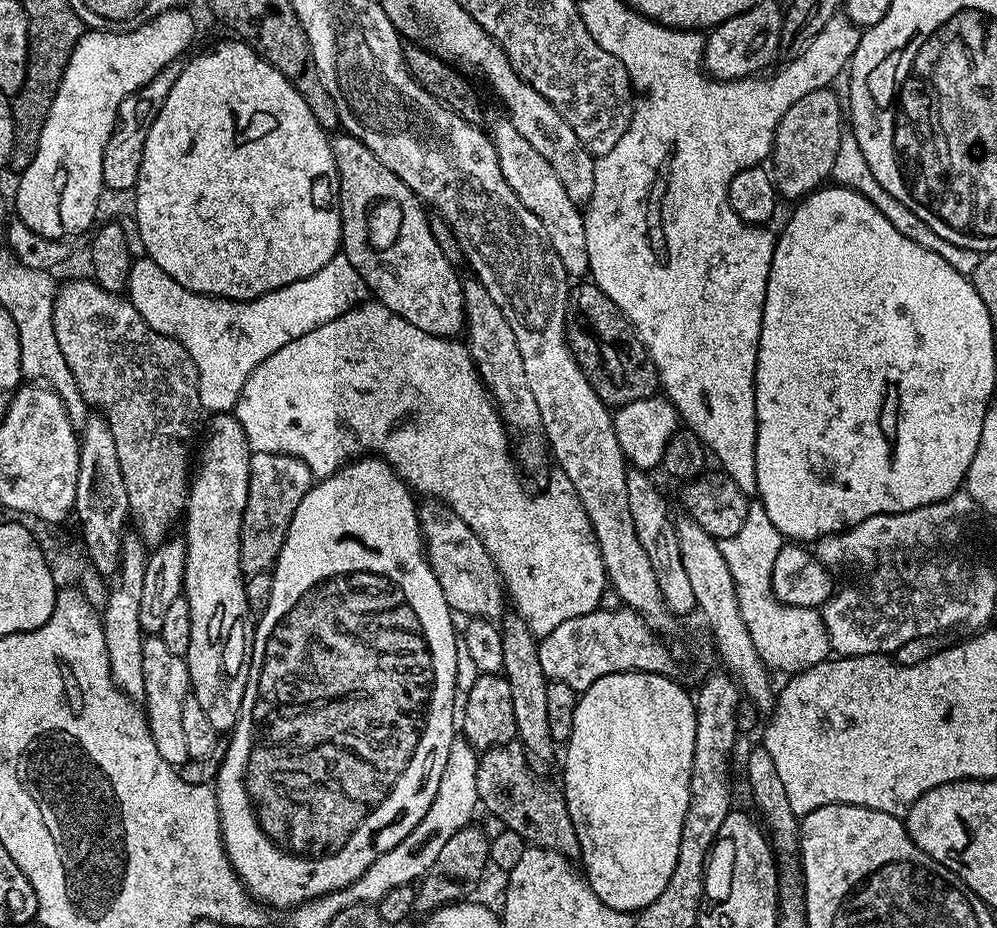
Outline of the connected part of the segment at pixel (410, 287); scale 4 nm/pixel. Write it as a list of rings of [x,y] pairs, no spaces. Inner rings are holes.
[[[336,134],[331,137],[332,153],[336,163],[336,173],[340,179],[340,222],[342,225],[342,255],[351,262],[354,270],[362,274],[369,293],[388,307],[391,312],[406,318],[410,326],[418,326],[418,330],[426,330],[426,334],[435,336],[457,335],[456,331],[465,327],[464,323],[464,285],[461,277],[456,277],[457,269],[438,250],[438,242],[434,242],[434,234],[430,234],[428,212],[422,201],[416,197],[356,136]]]

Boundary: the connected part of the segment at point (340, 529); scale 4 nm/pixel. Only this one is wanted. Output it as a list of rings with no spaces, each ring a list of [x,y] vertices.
[[[367,455],[361,459],[351,461],[338,469],[333,476],[327,476],[324,480],[316,480],[312,489],[304,495],[302,502],[298,502],[298,510],[294,510],[294,518],[290,522],[290,530],[286,534],[284,549],[280,551],[280,557],[276,559],[274,571],[272,572],[272,581],[274,590],[270,590],[270,606],[266,606],[264,612],[259,613],[258,623],[254,628],[254,639],[252,641],[252,665],[250,674],[246,682],[246,690],[242,698],[242,710],[236,720],[236,726],[230,733],[232,741],[228,744],[224,756],[219,761],[219,772],[214,781],[216,790],[216,801],[220,811],[220,837],[224,843],[224,849],[228,855],[228,861],[232,863],[232,868],[238,874],[238,878],[244,883],[245,890],[253,901],[259,902],[269,909],[285,908],[291,910],[299,908],[308,900],[319,900],[327,892],[337,892],[339,888],[345,888],[353,884],[373,862],[386,850],[394,850],[418,822],[430,810],[434,798],[438,794],[438,782],[442,782],[442,774],[448,765],[448,755],[450,746],[454,739],[452,733],[452,711],[458,708],[458,693],[456,691],[456,645],[458,643],[458,628],[452,625],[454,613],[448,607],[446,594],[442,594],[442,586],[438,586],[438,578],[434,578],[434,570],[428,565],[424,554],[424,537],[420,534],[420,513],[418,511],[418,500],[414,495],[413,489],[401,480],[400,475],[396,472],[391,464],[381,460],[379,456]]]

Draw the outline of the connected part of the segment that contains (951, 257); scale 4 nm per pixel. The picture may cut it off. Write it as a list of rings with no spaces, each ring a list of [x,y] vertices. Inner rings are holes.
[[[848,134],[841,140],[838,158],[834,158],[831,179],[837,185],[852,188],[855,192],[861,192],[866,198],[870,198],[870,202],[874,202],[874,206],[878,206],[878,210],[882,210],[882,214],[886,214],[886,218],[890,218],[890,222],[894,222],[896,229],[901,234],[906,234],[906,238],[910,238],[910,242],[918,242],[918,246],[926,246],[926,250],[934,250],[934,254],[938,254],[938,258],[946,258],[946,262],[950,262],[950,266],[954,266],[954,270],[958,270],[958,274],[969,278],[974,274],[981,253],[962,246],[954,246],[954,242],[946,242],[946,238],[942,238],[942,234],[934,234],[934,230],[930,230],[930,226],[926,226],[926,222],[922,222],[922,218],[918,218],[918,214],[914,214],[914,210],[910,210],[910,206],[902,206],[902,202],[898,202],[898,198],[894,198],[894,194],[886,191],[882,182],[878,182],[878,178],[874,178],[874,174],[866,162],[866,154],[862,154],[862,146],[858,146],[856,136]]]

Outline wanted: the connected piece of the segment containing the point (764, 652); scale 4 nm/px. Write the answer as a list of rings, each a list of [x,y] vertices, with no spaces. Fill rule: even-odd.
[[[756,498],[749,503],[742,530],[719,541],[719,546],[722,558],[726,558],[730,578],[734,580],[734,590],[738,594],[738,610],[742,610],[742,622],[746,622],[746,630],[750,630],[750,639],[754,641],[762,662],[773,673],[795,674],[805,672],[829,659],[832,643],[824,625],[824,617],[817,609],[784,604],[774,594],[774,558],[778,558],[778,550],[783,548],[785,543],[785,537],[781,536],[774,522],[770,522],[766,506]]]

